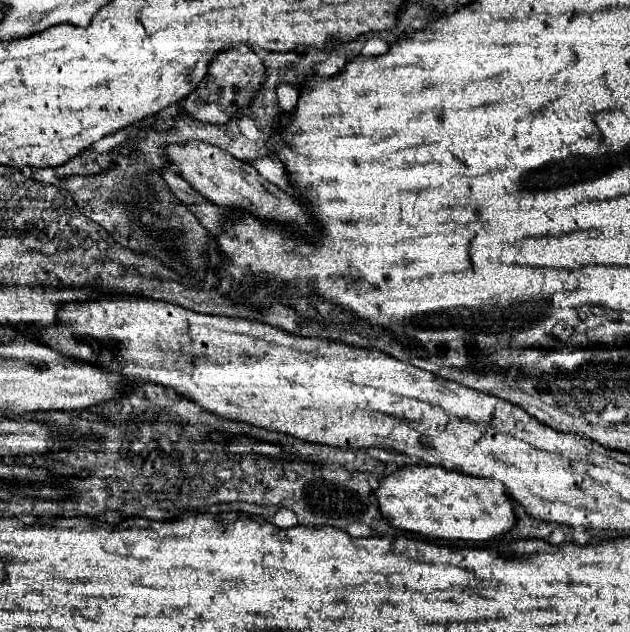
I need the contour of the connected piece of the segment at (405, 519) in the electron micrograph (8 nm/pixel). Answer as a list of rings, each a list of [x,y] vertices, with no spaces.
[[[400,467],[380,481],[374,495],[380,513],[388,523],[436,539],[488,541],[516,525],[512,501],[498,481],[446,471],[442,467]]]

